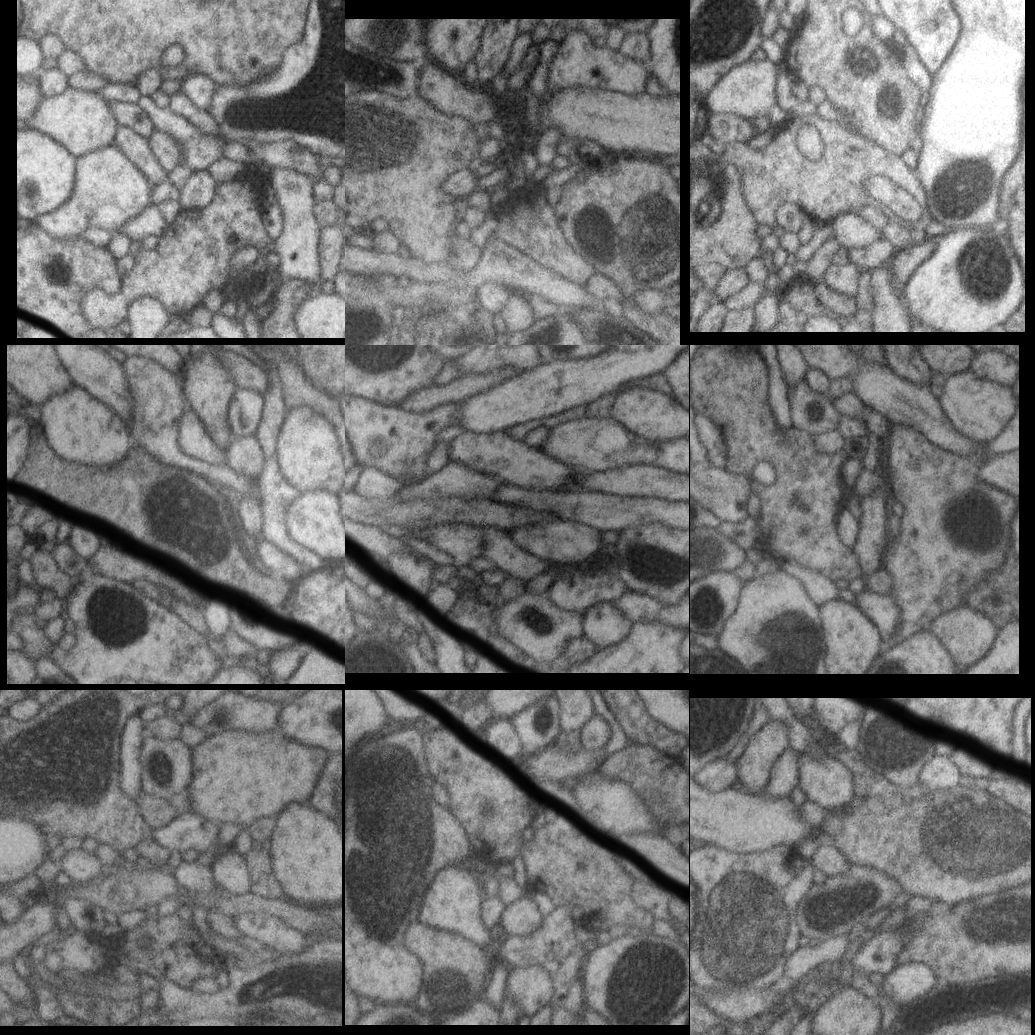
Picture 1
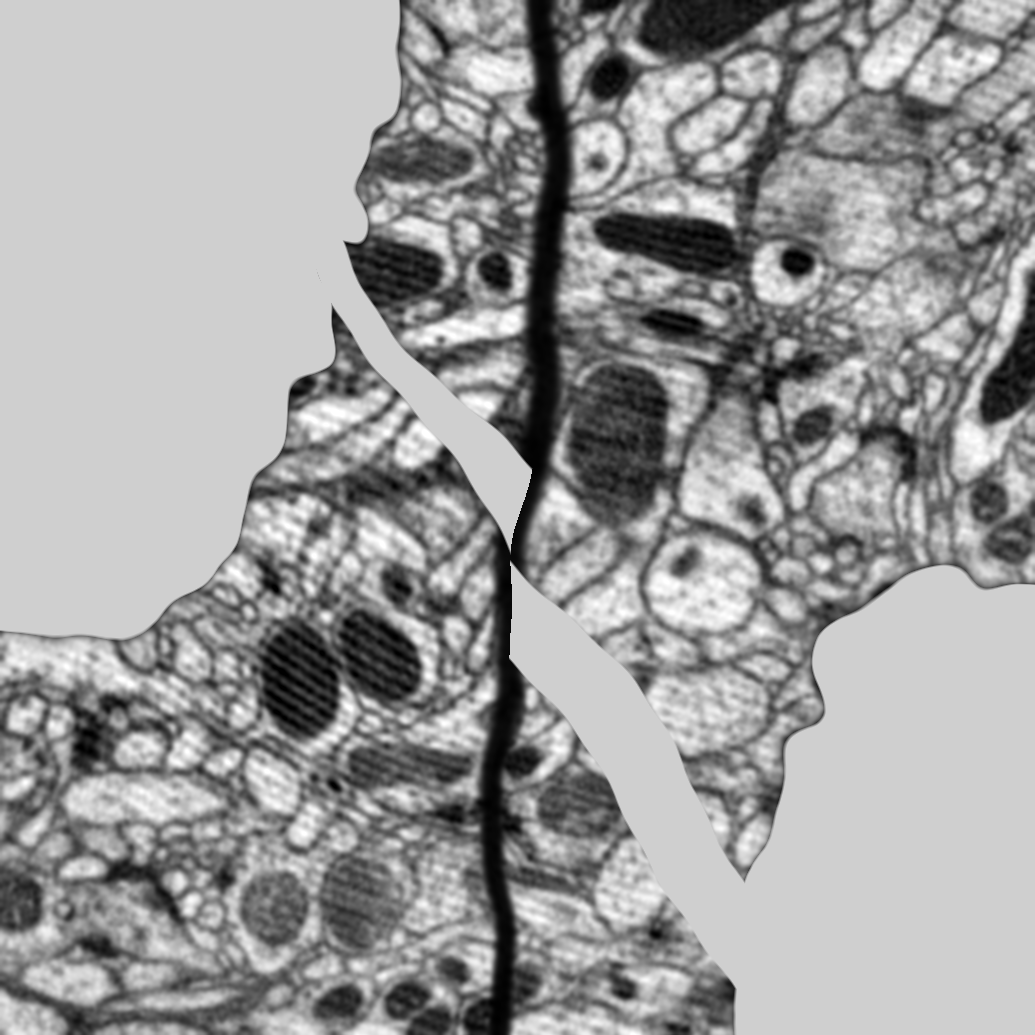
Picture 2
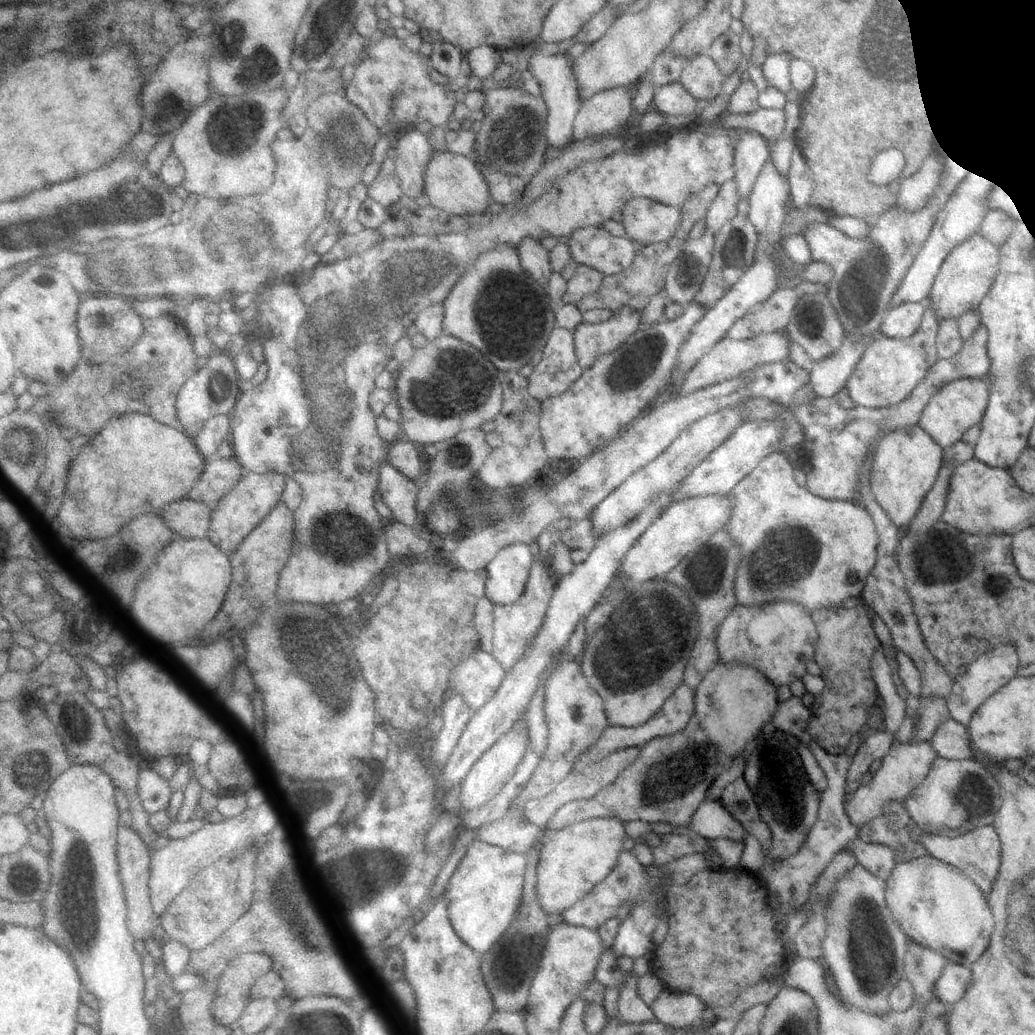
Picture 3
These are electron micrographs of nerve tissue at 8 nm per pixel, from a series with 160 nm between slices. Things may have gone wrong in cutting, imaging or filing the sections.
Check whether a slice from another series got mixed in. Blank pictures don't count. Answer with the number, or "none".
none

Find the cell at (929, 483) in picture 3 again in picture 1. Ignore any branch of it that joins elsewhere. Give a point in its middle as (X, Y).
(918, 668)

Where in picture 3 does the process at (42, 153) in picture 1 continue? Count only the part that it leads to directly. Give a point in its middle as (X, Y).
(486, 889)

